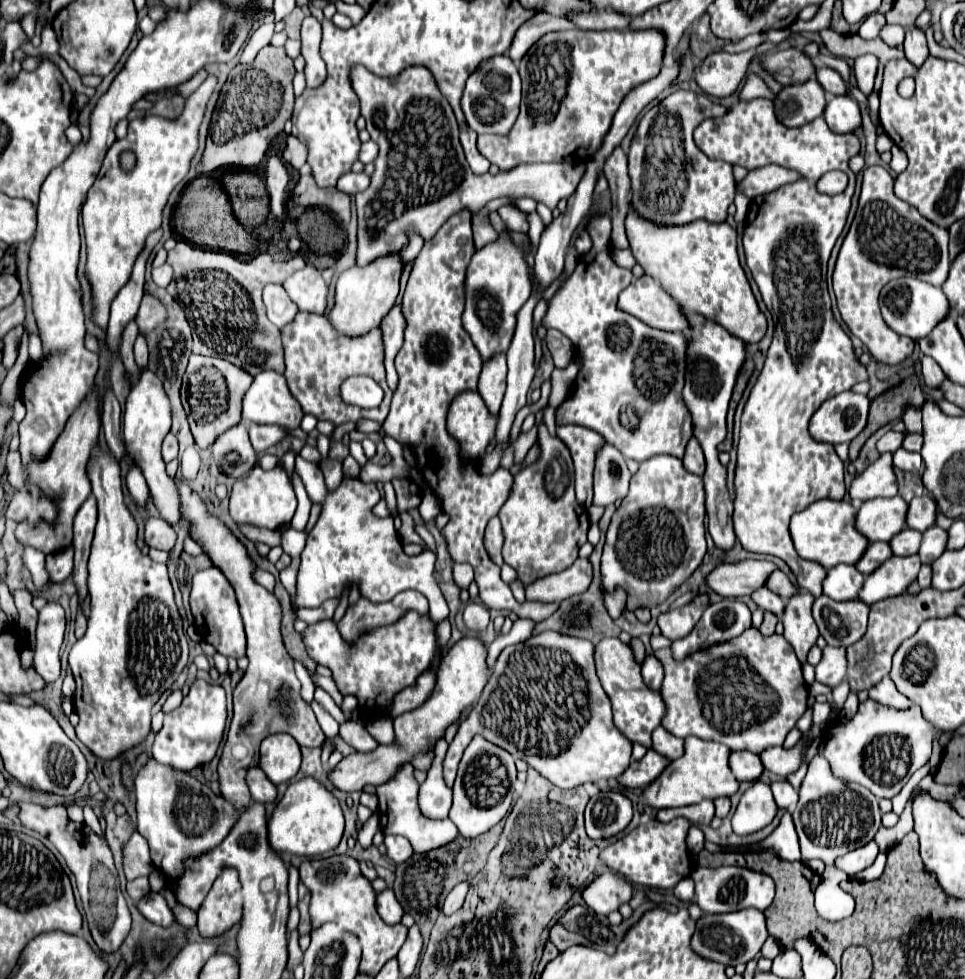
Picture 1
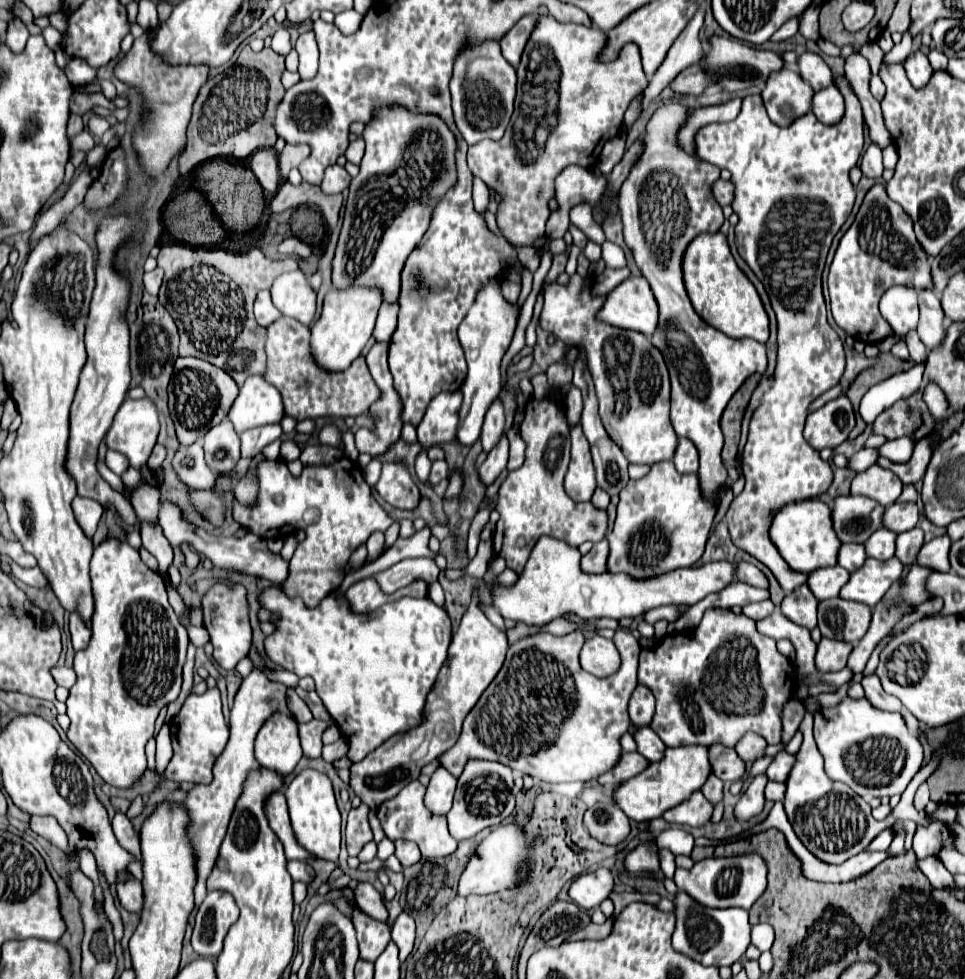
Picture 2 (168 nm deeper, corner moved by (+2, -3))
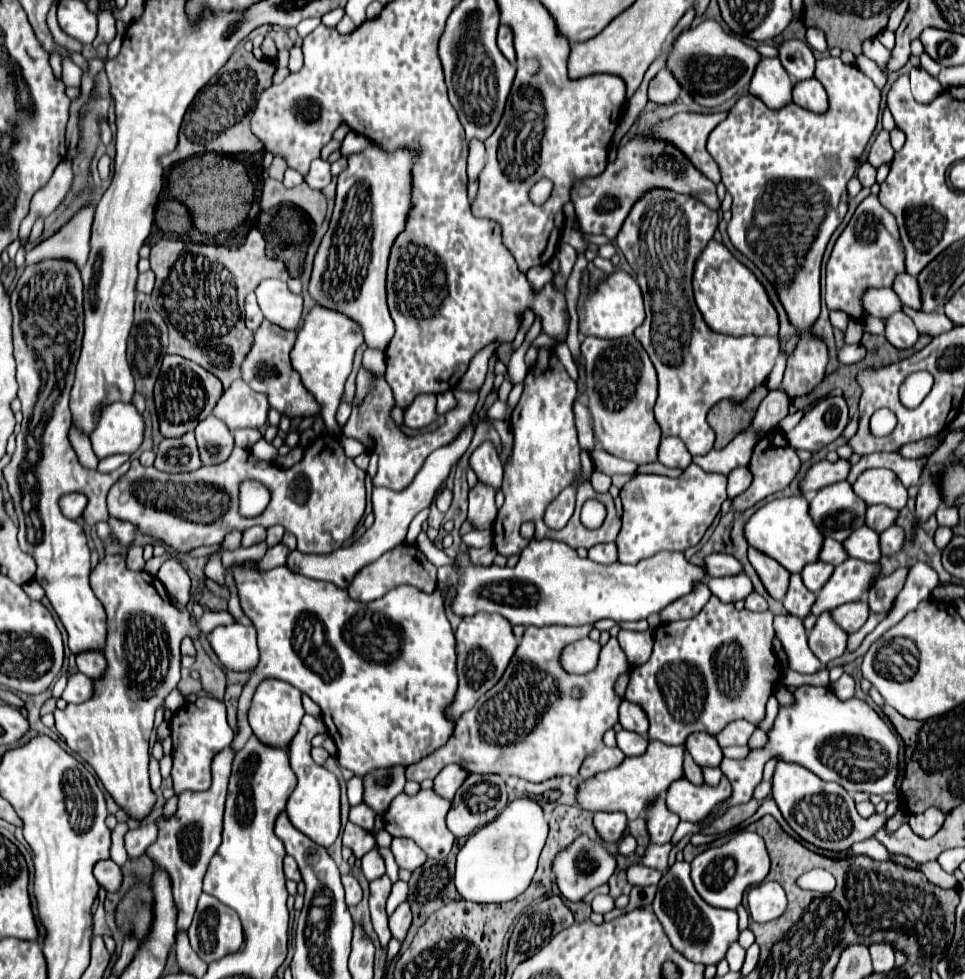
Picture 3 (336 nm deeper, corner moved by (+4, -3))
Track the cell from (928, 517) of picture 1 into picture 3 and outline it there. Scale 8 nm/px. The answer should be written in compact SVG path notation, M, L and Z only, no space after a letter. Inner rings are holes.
M871 505L867 507L867 515L865 515L865 523L867 527L871 527L877 533L883 533L885 529L889 529L891 525L895 525L899 517L899 511L889 509L885 505Z

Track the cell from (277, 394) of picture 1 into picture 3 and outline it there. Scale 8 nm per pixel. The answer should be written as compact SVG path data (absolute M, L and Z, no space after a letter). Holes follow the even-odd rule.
M237 379L229 389L225 389L213 415L219 417L231 431L243 427L263 427L267 425L267 413L271 405L263 393L257 393Z

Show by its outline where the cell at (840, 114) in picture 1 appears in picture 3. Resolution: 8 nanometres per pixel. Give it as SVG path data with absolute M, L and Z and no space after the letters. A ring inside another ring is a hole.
M807 79L795 83L793 103L813 113L825 113L825 109L829 107L829 97L825 93L825 87L817 79Z

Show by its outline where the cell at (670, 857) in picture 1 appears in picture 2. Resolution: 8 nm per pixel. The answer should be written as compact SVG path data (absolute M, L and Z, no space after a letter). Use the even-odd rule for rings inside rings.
M639 845L633 849L627 859L625 867L629 873L655 873L659 871L659 857L657 857L657 847L651 845Z

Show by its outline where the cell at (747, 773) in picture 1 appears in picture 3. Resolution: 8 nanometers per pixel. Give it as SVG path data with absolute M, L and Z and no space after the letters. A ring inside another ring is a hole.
M693 733L685 741L693 761L701 767L719 767L723 761L723 751L717 743L717 739L709 733Z

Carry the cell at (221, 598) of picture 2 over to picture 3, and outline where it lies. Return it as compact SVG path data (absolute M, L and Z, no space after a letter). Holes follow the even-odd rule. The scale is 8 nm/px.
M241 623L229 627L215 627L207 637L219 663L229 671L247 671L257 665L259 649L255 641L255 629Z

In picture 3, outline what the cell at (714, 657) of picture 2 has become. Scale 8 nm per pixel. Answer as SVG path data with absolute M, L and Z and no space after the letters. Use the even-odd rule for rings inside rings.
M711 597L699 615L675 623L663 623L655 631L653 655L647 663L631 669L625 699L639 703L649 717L649 739L665 745L683 745L691 733L705 731L709 735L721 733L725 725L737 719L745 719L759 725L765 719L767 699L775 693L777 683L783 677L783 669L773 651L773 613L753 613L747 609L737 611L735 605L721 603Z

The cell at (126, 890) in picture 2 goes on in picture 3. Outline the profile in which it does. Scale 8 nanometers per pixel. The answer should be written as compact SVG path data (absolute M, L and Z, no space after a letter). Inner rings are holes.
M111 859L107 861L99 861L93 869L93 875L97 877L99 885L105 887L109 893L115 893L121 889L123 883L123 873L119 869L119 865L115 865Z

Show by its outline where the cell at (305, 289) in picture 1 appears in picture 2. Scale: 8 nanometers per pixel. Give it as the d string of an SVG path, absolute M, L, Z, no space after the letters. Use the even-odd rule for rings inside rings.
M297 269L279 275L271 285L271 301L281 315L311 325L315 317L315 291L309 287L307 277Z

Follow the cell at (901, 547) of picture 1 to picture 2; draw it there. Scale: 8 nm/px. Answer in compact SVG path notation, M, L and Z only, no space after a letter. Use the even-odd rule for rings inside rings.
M877 529L875 533L871 533L871 537L863 543L867 557L879 559L879 561L887 561L891 555L895 555L895 533L891 533L889 529Z

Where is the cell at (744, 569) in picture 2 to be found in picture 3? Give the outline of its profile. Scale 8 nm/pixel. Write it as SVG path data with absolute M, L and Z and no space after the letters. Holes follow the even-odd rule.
M713 553L705 557L705 569L709 577L727 577L727 575L739 575L743 573L743 565L725 553Z

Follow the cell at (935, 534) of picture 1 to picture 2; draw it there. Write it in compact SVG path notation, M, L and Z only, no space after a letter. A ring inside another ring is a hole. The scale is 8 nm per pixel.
M919 527L897 535L897 549L895 549L895 557L903 563L903 565L913 565L915 557L919 553L923 545L923 531Z

